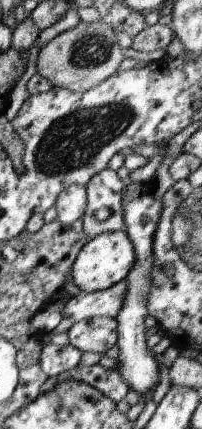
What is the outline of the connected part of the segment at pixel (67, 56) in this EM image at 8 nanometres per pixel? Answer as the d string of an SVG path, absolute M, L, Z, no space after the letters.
M100 19L91 24L80 21L72 30L61 32L40 48L35 62L36 74L49 81L52 87L73 93L83 93L94 88L114 74L123 59L123 50L114 39L115 32Z

